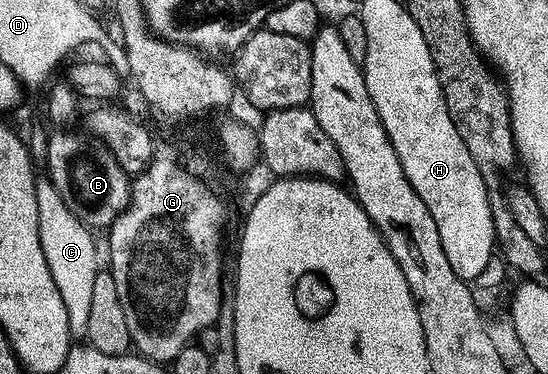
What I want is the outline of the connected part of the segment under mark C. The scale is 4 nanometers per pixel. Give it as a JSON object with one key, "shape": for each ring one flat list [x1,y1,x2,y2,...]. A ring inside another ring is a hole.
{"shape":[[37,178,36,196,38,197,38,233,42,241,42,253,46,253,46,265,50,265,54,285,58,285,58,293,62,293,62,305,66,305,73,336,87,336,90,308,94,297,94,281,102,269,101,248,100,251,96,248,94,237,96,235,71,211,51,179]]}

